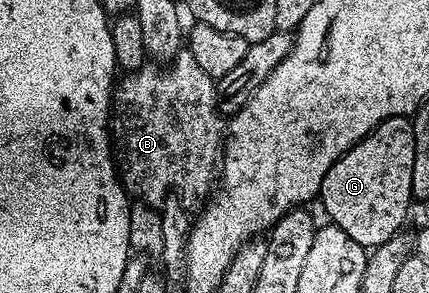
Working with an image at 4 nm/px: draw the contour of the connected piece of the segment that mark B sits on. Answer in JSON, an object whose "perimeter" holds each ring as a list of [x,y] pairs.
{"perimeter":[[[186,49],[179,51],[166,65],[160,65],[158,62],[151,61],[144,66],[138,67],[135,71],[126,72],[122,77],[124,79],[121,80],[122,78],[120,78],[113,87],[111,113],[109,116],[109,134],[113,148],[113,162],[117,168],[117,174],[122,182],[124,192],[131,197],[136,195],[139,198],[136,200],[142,201],[147,205],[159,205],[172,193],[187,201],[188,199],[206,200],[213,184],[216,182],[217,164],[220,162],[221,148],[225,143],[225,119],[219,110],[216,80],[211,79],[209,73],[205,73],[205,69],[201,69],[201,65],[197,65],[197,61],[193,61],[193,53]]]}

